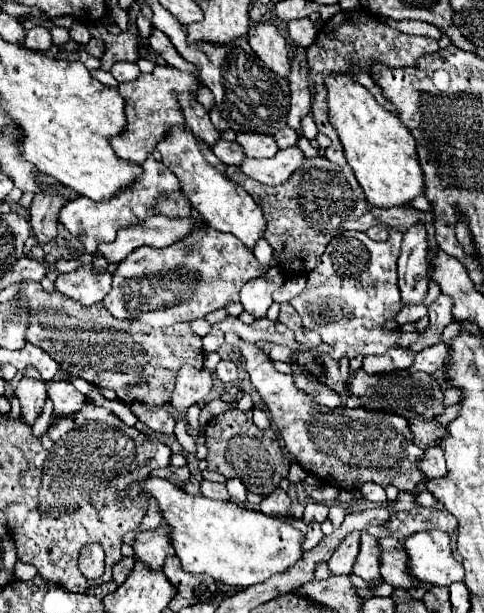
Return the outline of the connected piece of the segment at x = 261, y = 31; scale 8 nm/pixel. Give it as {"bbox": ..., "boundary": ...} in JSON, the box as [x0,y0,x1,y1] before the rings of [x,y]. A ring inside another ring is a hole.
{"bbox":[249,21,291,79],"boundary":[[[261,21],[249,27],[249,45],[259,55],[259,59],[269,67],[273,73],[281,75],[283,79],[289,77],[291,65],[287,57],[287,43],[277,31],[275,25]]]}

